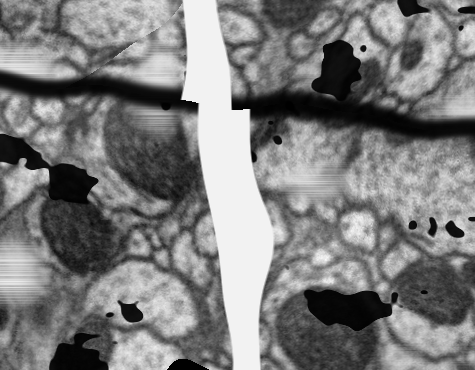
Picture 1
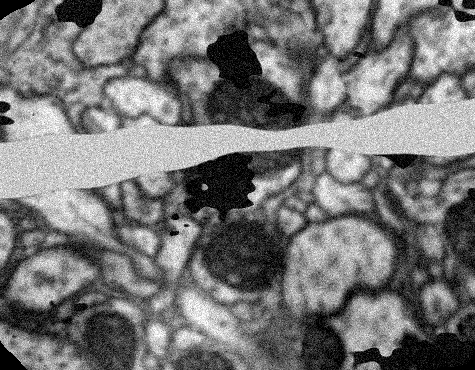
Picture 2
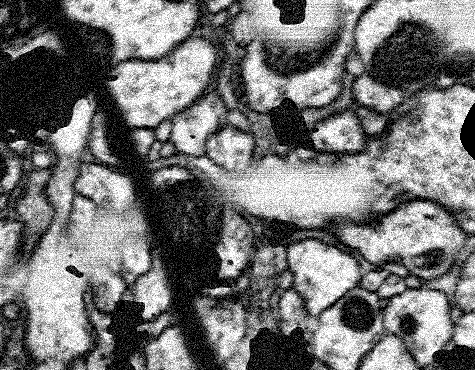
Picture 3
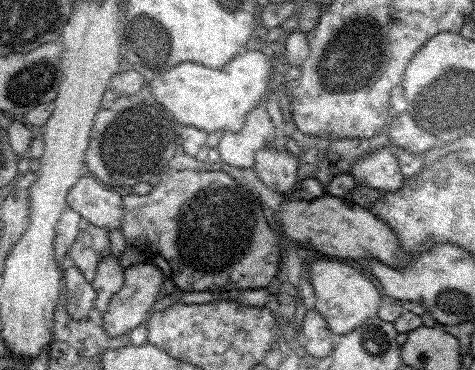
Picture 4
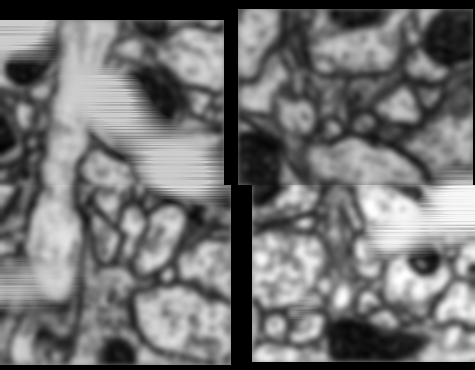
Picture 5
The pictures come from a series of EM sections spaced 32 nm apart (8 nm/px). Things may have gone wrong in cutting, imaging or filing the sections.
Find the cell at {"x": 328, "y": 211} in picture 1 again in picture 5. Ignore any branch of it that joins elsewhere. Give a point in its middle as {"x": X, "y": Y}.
{"x": 365, "y": 124}

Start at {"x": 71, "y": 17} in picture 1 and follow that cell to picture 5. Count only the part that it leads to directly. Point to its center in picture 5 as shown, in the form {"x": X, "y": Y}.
{"x": 176, "y": 319}

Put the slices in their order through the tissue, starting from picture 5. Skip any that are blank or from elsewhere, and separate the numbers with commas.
5, 4, 3, 2, 1

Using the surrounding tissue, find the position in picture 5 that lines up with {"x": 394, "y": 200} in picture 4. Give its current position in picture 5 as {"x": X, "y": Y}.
{"x": 415, "y": 133}

